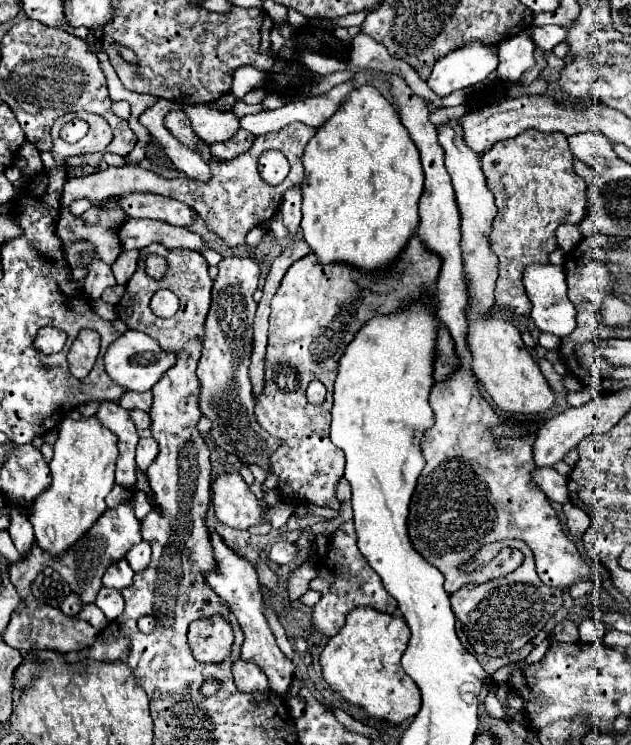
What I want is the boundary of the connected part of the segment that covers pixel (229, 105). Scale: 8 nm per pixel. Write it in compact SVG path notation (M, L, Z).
M227 94L227 96L223 96L223 98L215 100L215 102L211 102L211 104L209 104L209 108L229 112L229 110L233 110L233 106L235 106L235 102L237 102L237 100L239 100L239 98L235 98L233 94Z

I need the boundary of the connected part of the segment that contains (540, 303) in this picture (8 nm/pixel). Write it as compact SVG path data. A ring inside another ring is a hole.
M553 264L525 266L523 286L531 300L531 318L541 332L551 332L563 338L575 330L575 306L567 300L567 284L565 284L565 274L561 266L553 266Z

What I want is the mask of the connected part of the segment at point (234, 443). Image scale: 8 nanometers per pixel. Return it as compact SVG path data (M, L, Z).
M223 258L219 262L219 274L213 280L213 290L211 290L211 308L207 314L207 324L205 324L205 334L203 334L203 354L197 366L197 378L201 384L199 392L199 410L203 416L207 416L213 426L211 426L211 436L215 438L217 446L225 450L227 454L237 454L237 458L243 464L259 464L267 472L265 486L275 488L277 486L277 476L271 476L269 472L269 454L281 446L281 440L275 436L269 436L253 416L253 392L251 392L251 380L249 380L249 362L251 362L251 350L253 350L253 318L255 318L255 300L253 292L257 290L257 280L259 280L259 266L251 258Z

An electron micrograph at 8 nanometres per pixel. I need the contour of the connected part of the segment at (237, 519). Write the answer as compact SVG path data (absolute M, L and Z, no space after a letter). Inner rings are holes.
M223 472L223 474L219 474L213 480L211 492L213 492L211 502L213 502L213 508L215 508L215 516L223 524L227 524L231 528L237 528L237 530L247 530L247 528L251 528L251 526L255 526L255 524L259 524L263 520L269 520L273 528L281 528L281 526L285 526L285 522L293 514L293 508L287 506L287 504L283 504L283 502L279 502L269 512L263 512L261 506L259 506L259 502L257 502L257 498L255 498L255 494L249 490L249 486L245 484L245 480L241 478L239 472Z

